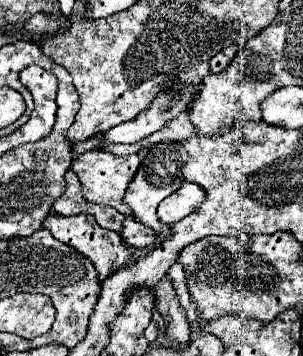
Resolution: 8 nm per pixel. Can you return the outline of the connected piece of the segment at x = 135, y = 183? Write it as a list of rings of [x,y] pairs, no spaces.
[[[164,140],[164,142],[156,144],[156,146],[152,146],[152,148],[148,150],[148,154],[144,156],[144,160],[142,160],[142,164],[140,164],[140,168],[138,168],[138,172],[136,172],[136,176],[134,176],[134,180],[132,180],[130,186],[128,186],[126,196],[124,196],[124,202],[132,208],[134,216],[136,216],[142,224],[146,224],[148,228],[156,230],[158,234],[166,234],[168,238],[171,237],[171,228],[158,220],[156,208],[158,208],[158,204],[160,204],[166,196],[170,196],[174,190],[178,190],[180,184],[184,182],[180,168],[184,166],[186,160],[188,160],[188,154],[186,154],[186,150],[182,148],[182,142]]]

